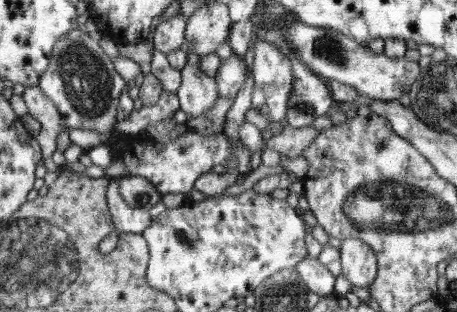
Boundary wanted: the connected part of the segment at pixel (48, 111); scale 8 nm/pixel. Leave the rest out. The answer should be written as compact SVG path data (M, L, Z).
M39 85L26 86L22 96L28 113L42 124L38 140L42 144L43 156L45 159L51 157L57 149L59 130L69 128L61 120L55 103L43 94Z

